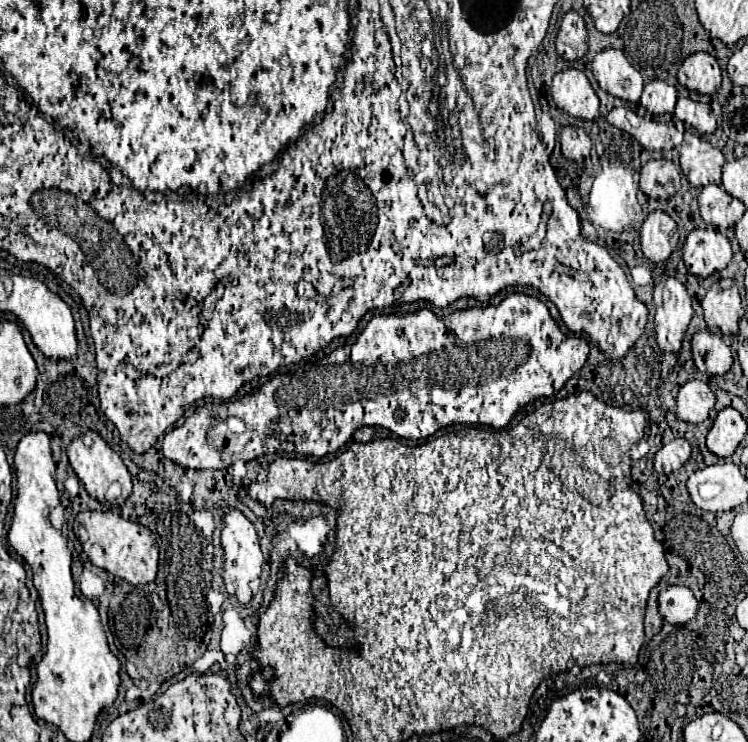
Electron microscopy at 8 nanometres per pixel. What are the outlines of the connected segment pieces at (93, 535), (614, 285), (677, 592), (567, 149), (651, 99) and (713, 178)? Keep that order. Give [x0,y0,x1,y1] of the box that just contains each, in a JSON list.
[[74,510,158,584],[516,166,648,360],[658,586,696,624],[560,126,590,162],[640,80,676,114],[678,132,724,188]]

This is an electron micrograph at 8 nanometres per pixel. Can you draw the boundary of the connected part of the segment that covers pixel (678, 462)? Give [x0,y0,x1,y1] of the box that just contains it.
[654,438,690,474]

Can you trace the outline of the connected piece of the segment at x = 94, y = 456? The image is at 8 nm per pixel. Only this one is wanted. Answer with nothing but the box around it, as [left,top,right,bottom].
[66,430,132,502]

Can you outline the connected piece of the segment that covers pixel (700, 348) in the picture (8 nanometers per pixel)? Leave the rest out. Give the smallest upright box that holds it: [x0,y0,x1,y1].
[692,330,732,374]

